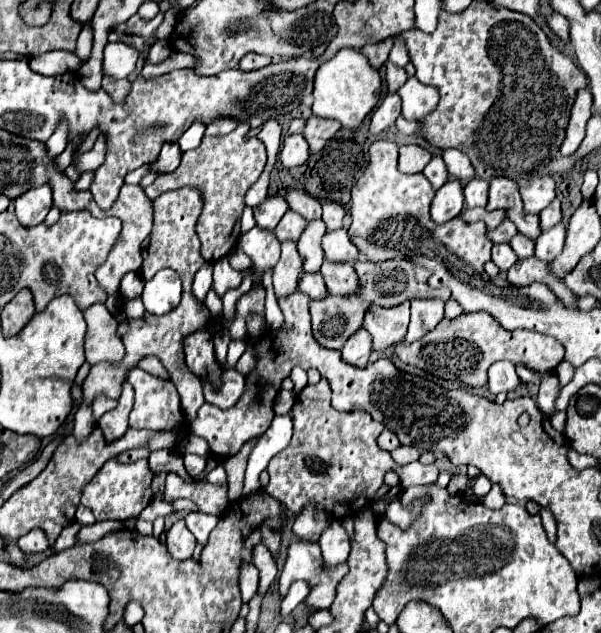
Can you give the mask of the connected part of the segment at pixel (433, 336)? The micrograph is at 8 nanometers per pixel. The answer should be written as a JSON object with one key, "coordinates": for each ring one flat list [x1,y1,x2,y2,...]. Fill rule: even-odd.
{"coordinates":[[464,313,456,319,442,319,436,329,426,333,414,343,398,343,394,347,400,361,418,369,428,369,442,379,458,379,470,387,482,387,486,383,486,371,494,361,512,359,515,364,524,364,536,371,554,371,564,357,564,347,546,335,534,331,506,331,488,313]]}

